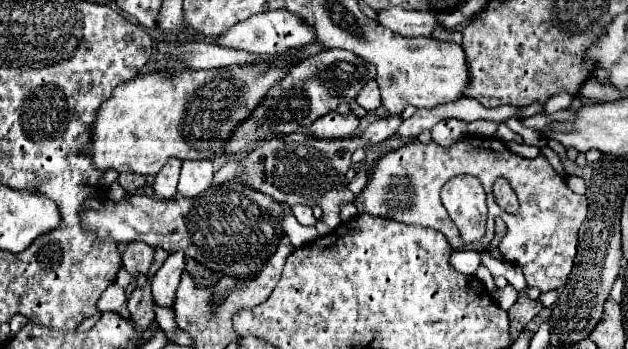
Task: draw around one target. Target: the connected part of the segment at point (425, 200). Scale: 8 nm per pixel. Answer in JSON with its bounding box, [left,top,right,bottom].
[355,136,587,292]

